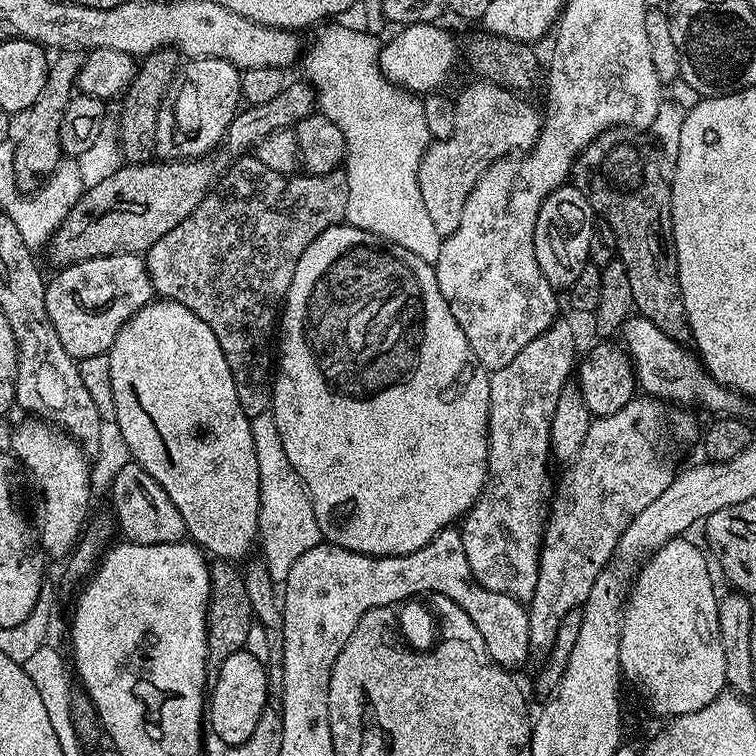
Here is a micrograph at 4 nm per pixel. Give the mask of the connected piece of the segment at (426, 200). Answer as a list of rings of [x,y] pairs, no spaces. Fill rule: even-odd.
[[[475,82],[460,97],[455,97],[456,121],[450,138],[429,144],[418,170],[422,202],[434,222],[434,230],[443,238],[458,230],[462,206],[474,186],[495,160],[524,154],[536,145],[542,123],[541,113],[527,104],[523,95],[499,84]]]

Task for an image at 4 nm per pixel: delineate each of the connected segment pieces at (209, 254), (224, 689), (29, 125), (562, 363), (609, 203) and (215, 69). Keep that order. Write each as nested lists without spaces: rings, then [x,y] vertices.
[[[248,154],[231,163],[195,210],[145,253],[153,291],[163,299],[186,306],[214,331],[230,366],[238,402],[249,418],[269,411],[272,406],[276,333],[298,260],[312,242],[344,220],[348,197],[345,171],[288,177],[281,172],[269,172],[255,155]]]
[[[246,651],[230,654],[230,658],[226,658],[226,662],[215,669],[214,683],[210,688],[206,720],[210,725],[211,735],[213,732],[224,746],[246,742],[246,738],[250,738],[250,733],[254,731],[258,718],[269,707],[268,696],[270,697],[270,689],[266,664]]]
[[[64,50],[60,56],[48,65],[46,86],[42,86],[42,94],[38,102],[28,109],[24,124],[24,133],[14,140],[16,153],[14,154],[14,174],[17,186],[21,190],[35,190],[51,176],[60,164],[62,153],[60,151],[60,123],[66,114],[66,106],[70,106],[74,93],[77,91],[76,79],[78,70],[82,66],[84,56],[76,50]]]
[[[558,318],[553,322],[547,330],[545,330],[542,334],[538,334],[538,338],[534,338],[534,342],[530,342],[530,346],[525,346],[522,350],[522,354],[518,354],[507,364],[507,366],[502,366],[502,370],[498,370],[497,372],[491,373],[490,379],[488,381],[488,385],[490,386],[490,418],[488,419],[488,480],[484,483],[484,488],[480,492],[479,498],[476,500],[476,505],[468,511],[467,516],[464,517],[462,521],[462,527],[460,528],[460,537],[462,538],[462,546],[466,546],[466,562],[470,562],[470,570],[474,574],[474,578],[476,581],[482,585],[486,590],[494,590],[495,592],[505,592],[507,596],[513,596],[516,600],[521,602],[527,602],[532,599],[532,595],[534,594],[534,590],[538,586],[538,574],[540,573],[540,550],[542,547],[542,541],[544,539],[544,529],[546,527],[546,501],[550,496],[550,484],[548,488],[548,460],[550,461],[550,453],[552,451],[552,443],[550,442],[550,422],[554,418],[554,406],[558,406],[558,394],[563,390],[564,385],[569,383],[571,374],[574,372],[574,365],[578,360],[578,352],[576,356],[576,332],[571,328],[570,325],[564,321],[564,318]]]
[[[608,128],[597,140],[592,140],[590,146],[586,146],[580,151],[575,164],[572,165],[570,180],[578,190],[582,190],[582,194],[586,194],[586,202],[590,202],[593,213],[595,213],[603,223],[608,224],[614,234],[618,259],[624,263],[626,270],[630,274],[630,290],[632,291],[632,303],[635,311],[639,313],[639,315],[645,316],[650,322],[654,322],[654,326],[658,326],[658,330],[662,330],[662,334],[666,334],[671,340],[684,342],[689,339],[690,333],[688,330],[688,319],[686,318],[686,306],[682,302],[682,286],[678,278],[676,247],[672,241],[672,190],[669,177],[666,175],[666,172],[660,169],[660,164],[656,161],[656,152],[648,145],[648,140],[644,136],[647,135],[641,134],[639,131],[631,128]]]
[[[209,56],[204,60],[189,59],[181,63],[176,69],[172,85],[168,87],[167,103],[156,113],[155,155],[164,160],[199,160],[215,153],[225,143],[230,122],[242,108],[240,74],[241,69],[234,67],[230,62]]]

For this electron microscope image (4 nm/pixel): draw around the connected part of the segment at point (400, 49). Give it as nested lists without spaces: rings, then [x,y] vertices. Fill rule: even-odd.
[[[439,23],[410,24],[399,29],[400,32],[392,41],[385,43],[380,49],[380,69],[384,77],[398,88],[405,88],[413,94],[435,93],[443,89],[452,67],[456,64],[458,44]]]

